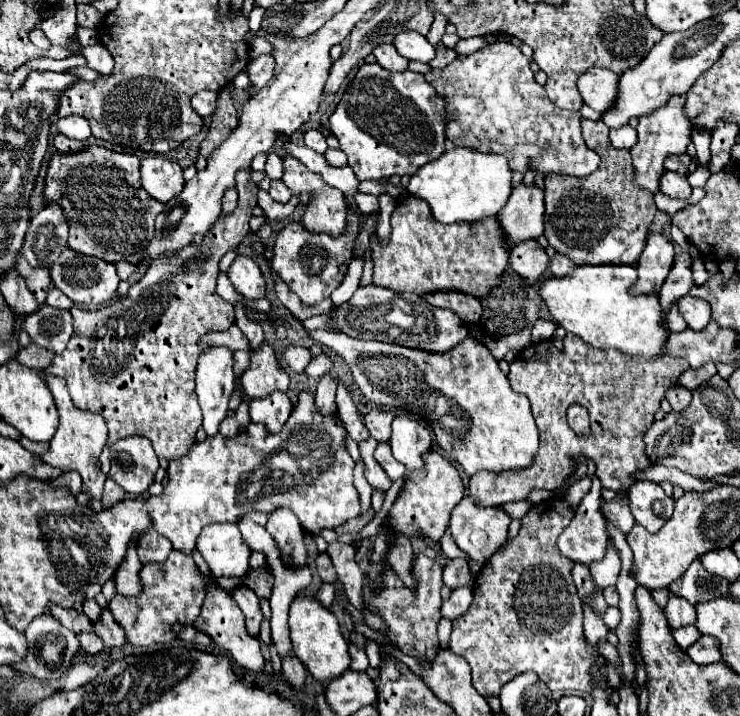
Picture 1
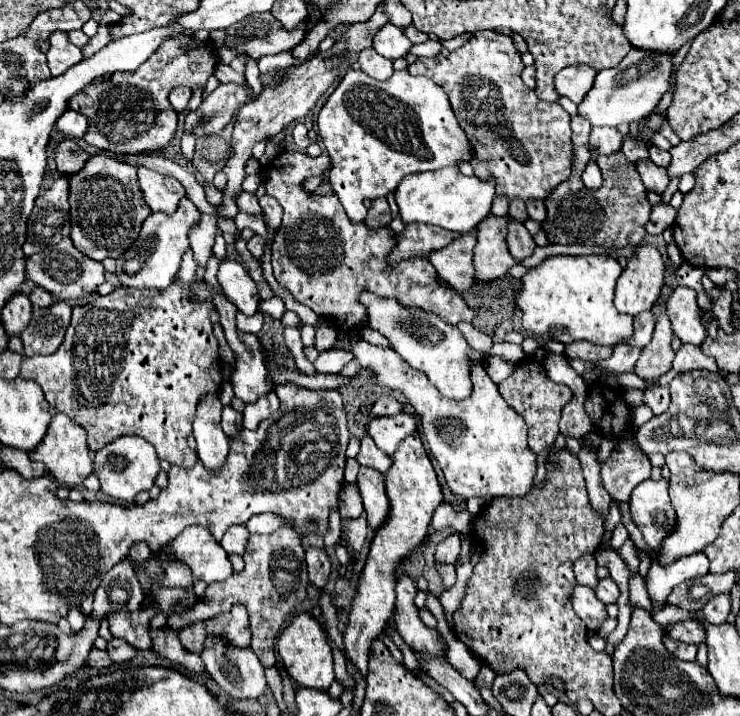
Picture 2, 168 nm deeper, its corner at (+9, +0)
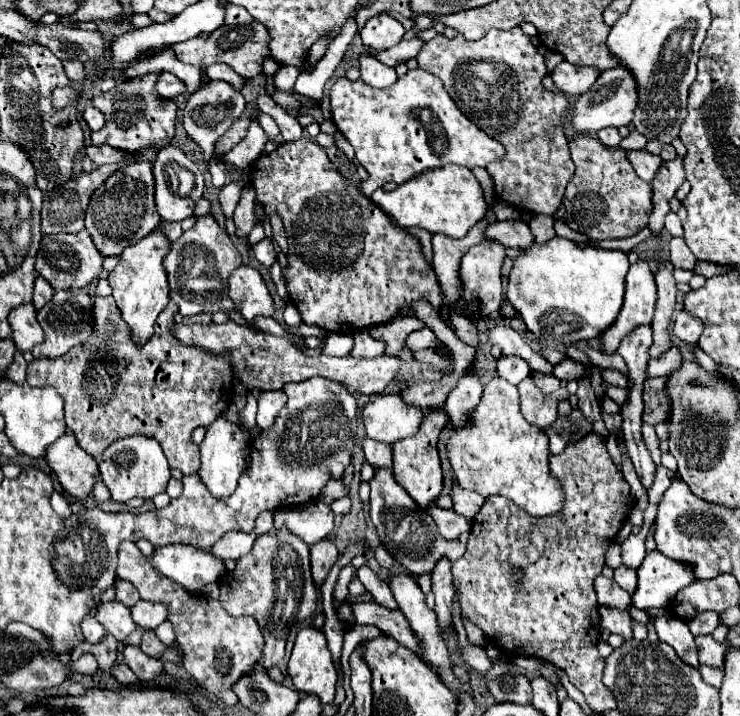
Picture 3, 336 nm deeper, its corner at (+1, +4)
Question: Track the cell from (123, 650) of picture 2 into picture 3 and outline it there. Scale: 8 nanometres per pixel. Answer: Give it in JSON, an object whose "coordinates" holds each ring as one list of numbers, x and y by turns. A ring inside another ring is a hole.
{"coordinates":[[125,646,123,650,125,656,125,664,137,674,139,680,149,682,153,680,161,670,163,670,163,662,159,658,151,658,145,652,141,652,139,646]]}

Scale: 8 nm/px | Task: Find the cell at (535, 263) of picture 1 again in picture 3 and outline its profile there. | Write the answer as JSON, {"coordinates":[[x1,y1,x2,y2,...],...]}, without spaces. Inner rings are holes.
{"coordinates":[[505,220,505,222,491,224,487,228,487,238,497,240,505,244,507,248,517,248,517,250,525,250,535,242,535,236,529,224,523,220]]}

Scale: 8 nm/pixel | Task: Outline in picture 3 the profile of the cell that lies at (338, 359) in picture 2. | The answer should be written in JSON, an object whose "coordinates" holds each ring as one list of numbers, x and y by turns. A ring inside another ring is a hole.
{"coordinates":[[361,330,355,334,355,344,353,344,353,352,349,352,349,356,357,356,357,358,373,358,373,356,381,356,385,352,385,344,379,340,373,340,369,336,369,330]]}

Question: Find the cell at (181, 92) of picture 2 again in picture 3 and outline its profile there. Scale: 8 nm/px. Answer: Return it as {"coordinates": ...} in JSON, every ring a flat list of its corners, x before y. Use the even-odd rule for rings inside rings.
{"coordinates":[[161,72,161,78,157,82,157,92,165,98,177,98,187,94,187,86,185,82,181,82,175,74,171,72]]}

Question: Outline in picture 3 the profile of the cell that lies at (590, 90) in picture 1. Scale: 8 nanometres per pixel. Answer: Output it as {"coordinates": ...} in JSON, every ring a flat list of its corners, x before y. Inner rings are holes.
{"coordinates":[[561,62,555,72,551,74,555,86,569,96,581,96,581,92,587,92,591,84,597,80,599,72,597,68,585,68,585,66,573,66,569,62]]}

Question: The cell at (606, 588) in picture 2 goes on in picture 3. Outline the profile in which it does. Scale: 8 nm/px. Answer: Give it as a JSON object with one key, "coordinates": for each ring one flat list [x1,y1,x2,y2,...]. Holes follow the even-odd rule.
{"coordinates":[[619,566,615,568,615,576,613,580,629,594,633,594,633,588,637,588,637,572,627,568,627,566]]}

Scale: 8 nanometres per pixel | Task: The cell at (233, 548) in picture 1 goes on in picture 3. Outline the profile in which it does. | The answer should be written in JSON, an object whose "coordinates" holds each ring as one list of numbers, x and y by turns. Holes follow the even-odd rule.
{"coordinates":[[167,544,165,548,157,548,151,564,159,574,185,586,187,592,197,592,227,574,225,562,219,556,193,548,193,544]]}

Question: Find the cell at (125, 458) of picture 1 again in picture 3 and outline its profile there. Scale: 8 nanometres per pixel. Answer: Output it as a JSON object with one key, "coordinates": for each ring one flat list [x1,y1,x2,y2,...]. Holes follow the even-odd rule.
{"coordinates":[[141,434,115,440,101,456,99,472,101,480,107,484,111,492,111,498,117,502,127,502,131,498,153,498,155,494,165,492,167,482,171,478,171,470,163,454,163,448,157,444,157,440]]}

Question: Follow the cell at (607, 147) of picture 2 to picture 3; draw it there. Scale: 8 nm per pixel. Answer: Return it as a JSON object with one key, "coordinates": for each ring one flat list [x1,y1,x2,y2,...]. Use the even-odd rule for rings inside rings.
{"coordinates":[[603,128,601,132,597,132,597,138,599,138,601,144,605,144,605,146,619,146,619,142,623,140,617,128]]}

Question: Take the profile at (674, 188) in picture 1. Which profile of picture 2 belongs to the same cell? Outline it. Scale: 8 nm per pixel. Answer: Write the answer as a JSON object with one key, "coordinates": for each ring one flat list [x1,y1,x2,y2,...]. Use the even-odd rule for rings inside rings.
{"coordinates":[[637,160,635,168,637,168,643,184,647,186,647,190,663,194,663,190,669,184,669,176,665,176,665,168,655,166,651,160]]}

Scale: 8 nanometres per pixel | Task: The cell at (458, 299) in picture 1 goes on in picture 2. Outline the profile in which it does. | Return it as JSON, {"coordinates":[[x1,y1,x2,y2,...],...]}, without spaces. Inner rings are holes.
{"coordinates":[[281,150,261,168,261,174,267,178,267,194,283,206,283,222,273,238,271,256,275,280,317,316,339,322,341,332,361,328,367,322,367,310,359,302,361,292,395,298,405,308,421,308,453,326,471,322,475,312,465,304,461,294,437,280,437,272,427,258,409,258,389,264,389,252,397,244,389,228,373,230,365,222,351,222,337,196,315,196,303,190,301,184,305,178,325,174,327,168,327,154,311,158,305,152,293,150]]}

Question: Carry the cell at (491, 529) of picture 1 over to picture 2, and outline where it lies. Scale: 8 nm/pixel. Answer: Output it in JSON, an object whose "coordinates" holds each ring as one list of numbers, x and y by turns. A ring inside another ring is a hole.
{"coordinates":[[459,532,447,536,445,540,441,540,437,544,435,550,435,564,455,564,457,556,461,550,461,542,459,542]]}

